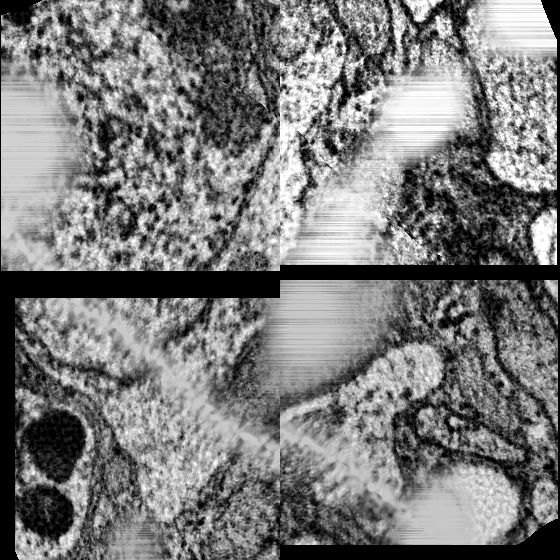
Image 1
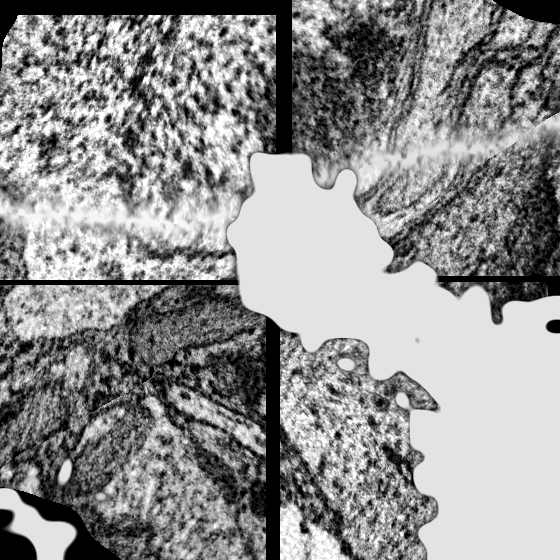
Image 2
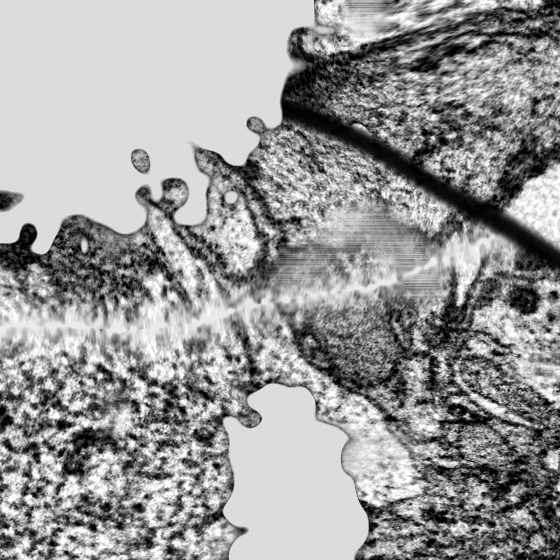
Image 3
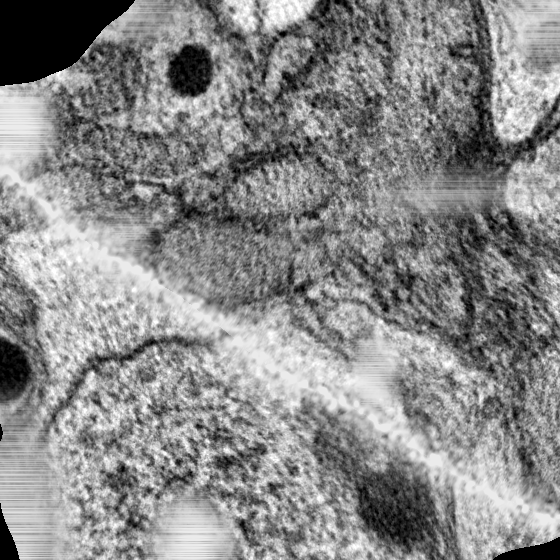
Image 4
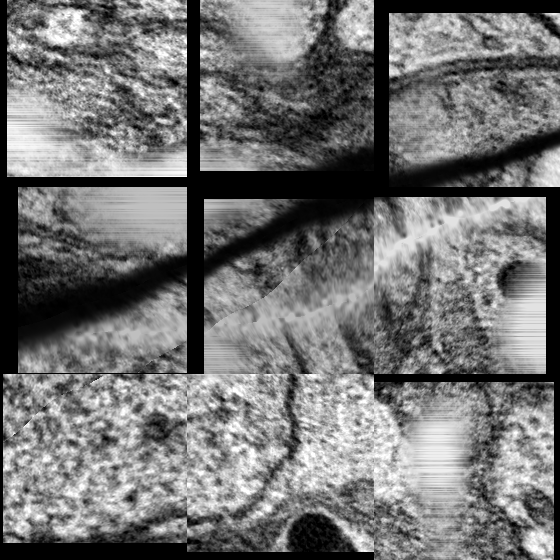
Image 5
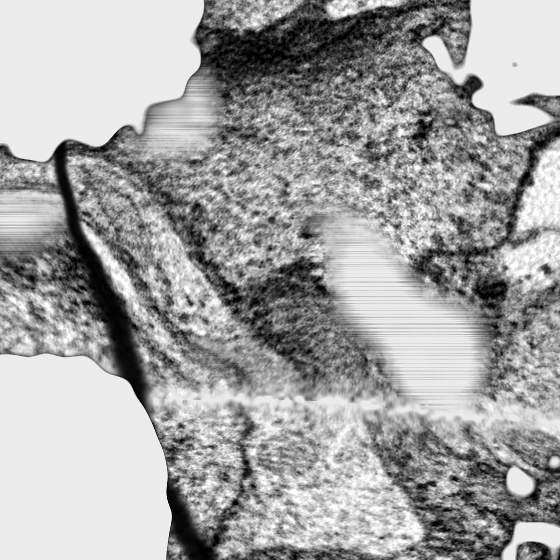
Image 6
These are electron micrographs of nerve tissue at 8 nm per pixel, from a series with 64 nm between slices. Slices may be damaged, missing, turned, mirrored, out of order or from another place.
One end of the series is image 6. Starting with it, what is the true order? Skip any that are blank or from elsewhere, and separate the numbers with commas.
6, 2, 3, 4, 5, 1

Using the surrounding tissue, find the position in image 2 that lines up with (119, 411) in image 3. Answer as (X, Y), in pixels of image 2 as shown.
(161, 90)

